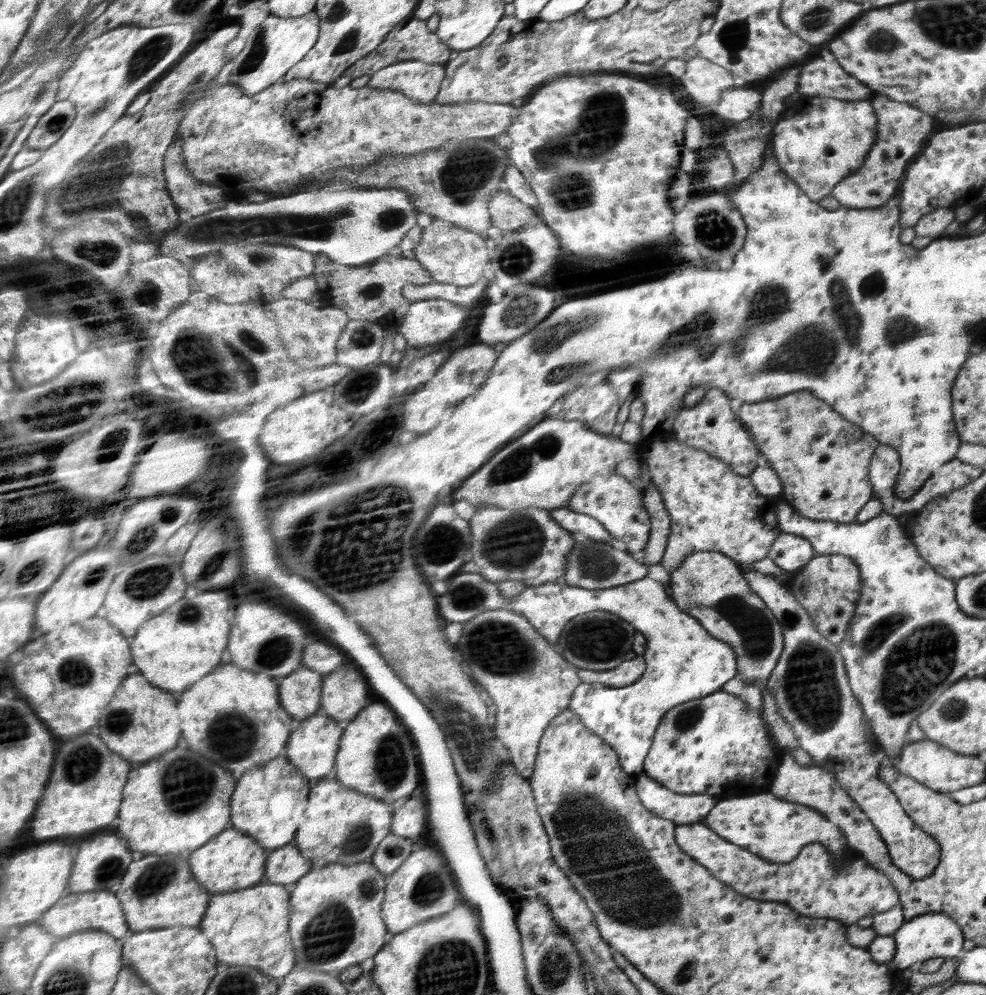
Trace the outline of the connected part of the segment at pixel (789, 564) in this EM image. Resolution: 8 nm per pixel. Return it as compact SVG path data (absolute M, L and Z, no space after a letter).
M781 530L772 542L767 557L776 566L795 574L802 567L806 567L817 553L818 550L806 537Z

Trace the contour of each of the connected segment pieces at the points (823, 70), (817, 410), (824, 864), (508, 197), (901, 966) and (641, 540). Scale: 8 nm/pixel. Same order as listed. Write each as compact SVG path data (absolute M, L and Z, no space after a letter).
M818 52L802 64L796 91L805 98L823 96L855 101L872 97L868 85L845 72L836 61L826 62Z
M796 391L774 399L753 403L743 403L740 418L748 424L748 432L756 436L756 445L763 463L778 473L782 482L783 493L778 501L791 506L795 512L811 520L840 522L855 521L859 511L874 498L870 482L871 462L880 442L871 434L865 433L857 424L844 419L831 405L810 391Z
M702 822L679 825L675 828L679 847L692 859L699 861L716 877L730 885L737 893L754 897L757 901L781 902L791 905L801 915L836 919L846 926L867 916L876 916L899 904L899 891L886 873L872 868L853 849L850 859L840 866L834 853L820 843L808 844L798 858L788 864L772 864L740 845L712 832Z
M499 189L489 204L491 220L500 230L513 231L534 223L534 218L539 218L538 212L532 207L520 202L508 191Z
M944 913L916 916L905 923L893 934L896 942L896 953L888 964L892 972L900 971L908 974L925 960L941 958L954 959L962 950L963 930L960 924Z
M615 472L608 473L606 476L594 476L571 497L567 508L600 522L616 543L636 560L643 562L644 552L649 544L651 522L637 486L634 487L634 484L624 476L618 476Z

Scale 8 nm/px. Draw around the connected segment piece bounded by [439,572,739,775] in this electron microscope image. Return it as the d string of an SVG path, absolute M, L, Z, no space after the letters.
M464 572L460 573L460 576L452 577L452 580L448 582L448 590L445 594L439 596L439 600L439 612L444 616L443 620L448 623L467 622L490 610L510 610L526 617L530 624L534 625L552 644L558 642L560 632L570 620L580 614L597 610L618 615L625 622L628 622L635 632L640 632L646 638L646 649L643 654L646 660L646 670L638 682L622 688L581 682L576 687L571 702L568 703L568 709L580 716L580 720L583 721L590 732L600 735L608 745L615 749L624 771L628 774L641 775L646 770L647 756L651 750L651 744L654 742L658 724L671 708L678 707L679 704L687 703L689 700L701 699L720 691L722 686L739 672L738 660L732 646L714 638L700 625L695 617L683 612L671 599L666 584L647 576L636 582L596 590L578 588L566 583L544 583L540 586L525 587L516 598L506 598L506 596L500 594L498 584L494 584L478 573Z

